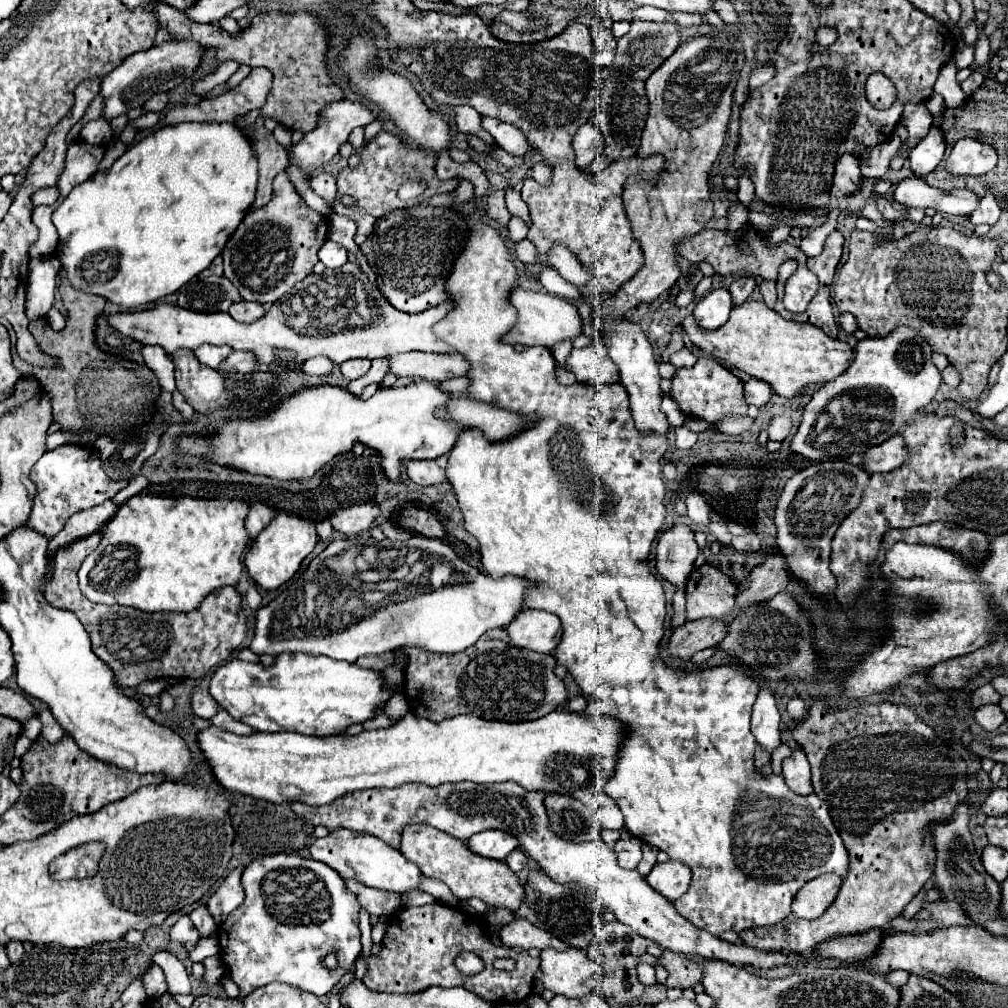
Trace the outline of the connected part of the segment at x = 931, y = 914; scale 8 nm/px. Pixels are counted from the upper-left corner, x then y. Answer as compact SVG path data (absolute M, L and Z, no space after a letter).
M938 901L930 903L920 913L916 913L912 919L896 917L892 921L892 927L896 931L904 933L918 933L918 931L934 931L934 929L946 929L952 925L970 925L970 919L964 915L958 903L954 901Z

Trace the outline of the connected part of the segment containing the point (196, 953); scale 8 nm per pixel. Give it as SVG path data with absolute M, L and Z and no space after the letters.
M218 937L201 938L197 946L189 952L189 958L193 963L202 962L205 958L219 954Z

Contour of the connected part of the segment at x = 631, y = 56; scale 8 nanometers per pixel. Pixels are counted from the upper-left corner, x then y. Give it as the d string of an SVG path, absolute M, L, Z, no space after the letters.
M634 19L630 31L618 39L618 49L616 49L616 61L612 65L612 71L622 71L630 73L638 79L648 79L654 69L658 69L678 47L680 35L678 27L672 23L652 23L652 21L640 21Z

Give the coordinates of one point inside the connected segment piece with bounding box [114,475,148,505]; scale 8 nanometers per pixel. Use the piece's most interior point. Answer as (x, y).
(137, 484)

